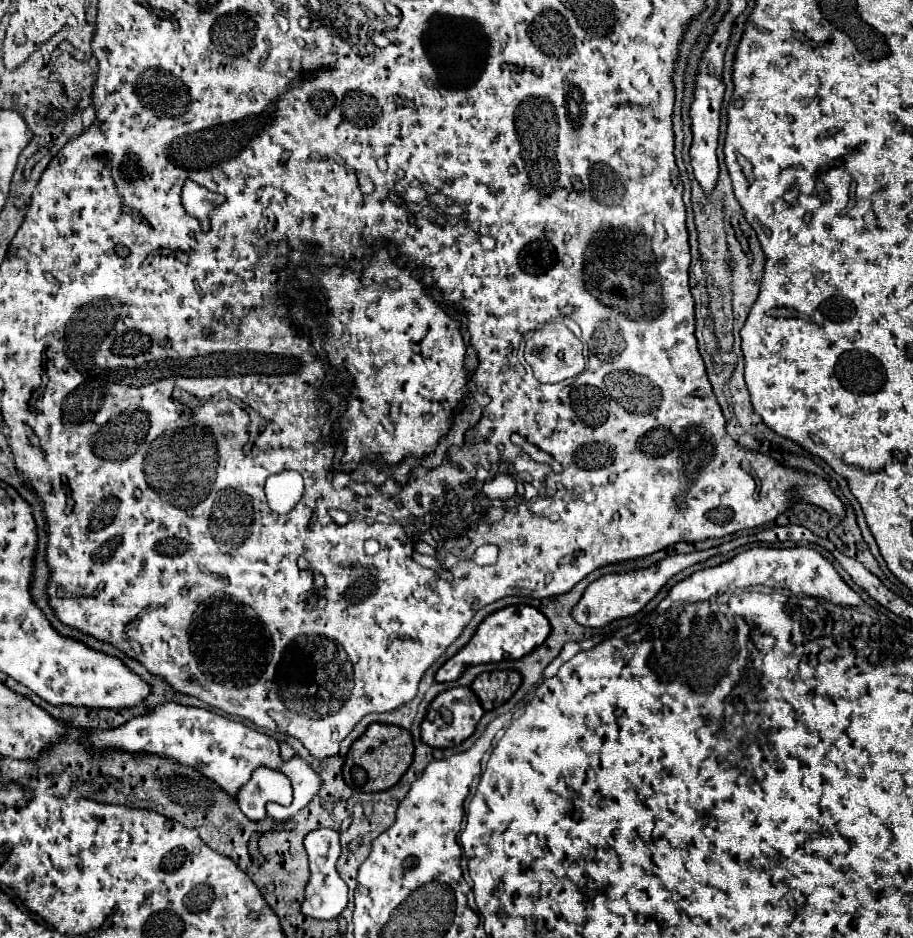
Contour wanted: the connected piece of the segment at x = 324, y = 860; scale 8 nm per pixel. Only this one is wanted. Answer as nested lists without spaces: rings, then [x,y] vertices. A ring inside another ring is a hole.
[[[331,828],[313,830],[305,836],[305,850],[309,854],[309,864],[337,864],[341,854],[339,832]]]

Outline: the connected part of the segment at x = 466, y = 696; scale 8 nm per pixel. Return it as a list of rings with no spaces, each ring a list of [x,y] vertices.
[[[469,686],[447,688],[429,704],[425,720],[421,722],[421,738],[423,742],[427,742],[427,746],[433,746],[433,748],[457,746],[475,732],[475,726],[483,714],[485,710]]]

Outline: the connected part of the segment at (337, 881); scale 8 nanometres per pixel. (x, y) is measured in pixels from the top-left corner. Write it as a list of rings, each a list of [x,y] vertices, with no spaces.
[[[311,872],[311,880],[301,904],[303,916],[333,920],[347,906],[347,884],[337,872]]]

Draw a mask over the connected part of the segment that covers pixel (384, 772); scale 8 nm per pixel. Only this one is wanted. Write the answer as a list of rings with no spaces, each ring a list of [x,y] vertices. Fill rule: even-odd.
[[[371,724],[363,736],[359,736],[351,750],[347,752],[345,758],[345,766],[343,766],[343,778],[345,782],[359,792],[381,792],[391,788],[393,784],[399,782],[399,778],[407,772],[411,760],[413,760],[413,740],[409,730],[403,730],[399,726],[391,726],[391,724]],[[371,728],[383,728],[383,734],[379,734],[379,738],[383,738],[383,742],[371,742]],[[353,768],[361,768],[365,772],[365,776],[353,776]]]

